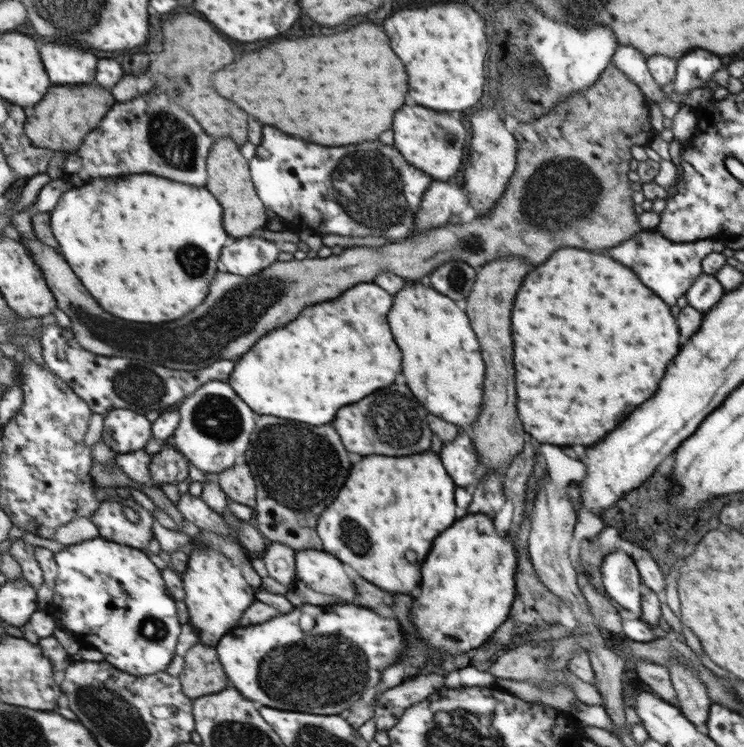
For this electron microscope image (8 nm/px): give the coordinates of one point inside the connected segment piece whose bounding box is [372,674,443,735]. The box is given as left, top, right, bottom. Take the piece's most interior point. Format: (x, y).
(388, 707)

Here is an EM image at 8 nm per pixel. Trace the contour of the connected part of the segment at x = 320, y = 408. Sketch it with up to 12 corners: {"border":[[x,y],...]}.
{"border":[[373,282],[236,360],[259,414],[327,424],[395,380]]}

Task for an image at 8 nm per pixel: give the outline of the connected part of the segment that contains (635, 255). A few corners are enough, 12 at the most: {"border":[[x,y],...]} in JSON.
{"border":[[642,230],[609,256],[669,306],[723,250],[722,238],[671,242]]}

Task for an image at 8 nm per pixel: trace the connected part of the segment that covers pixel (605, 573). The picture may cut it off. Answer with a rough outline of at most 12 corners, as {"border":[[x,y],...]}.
{"border":[[623,551],[607,554],[600,580],[621,608],[639,615],[635,560]]}

